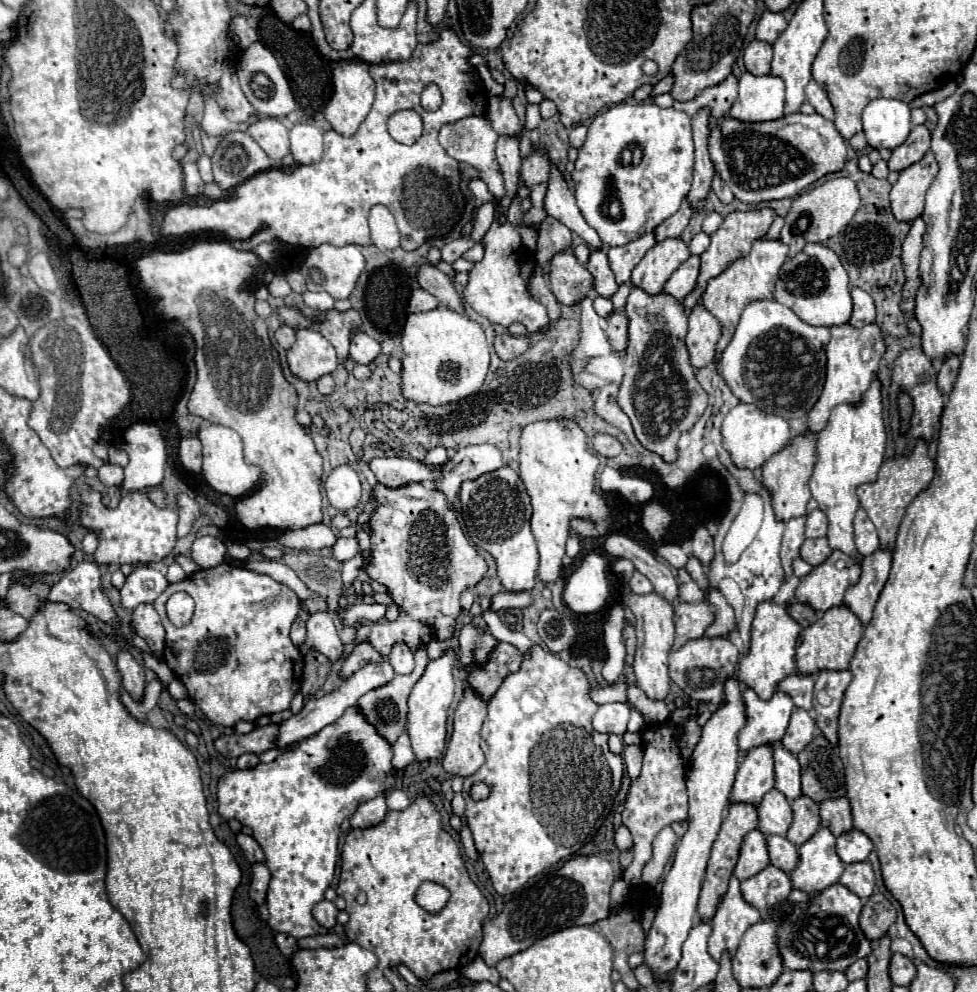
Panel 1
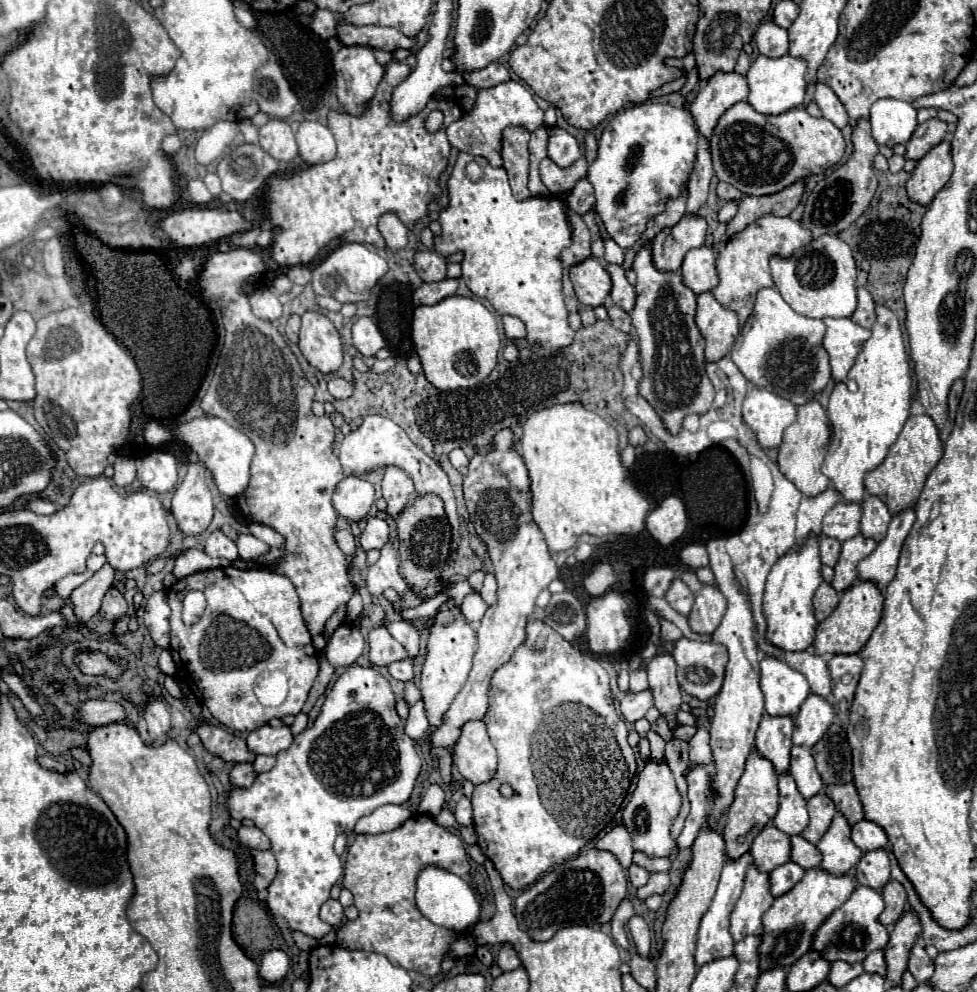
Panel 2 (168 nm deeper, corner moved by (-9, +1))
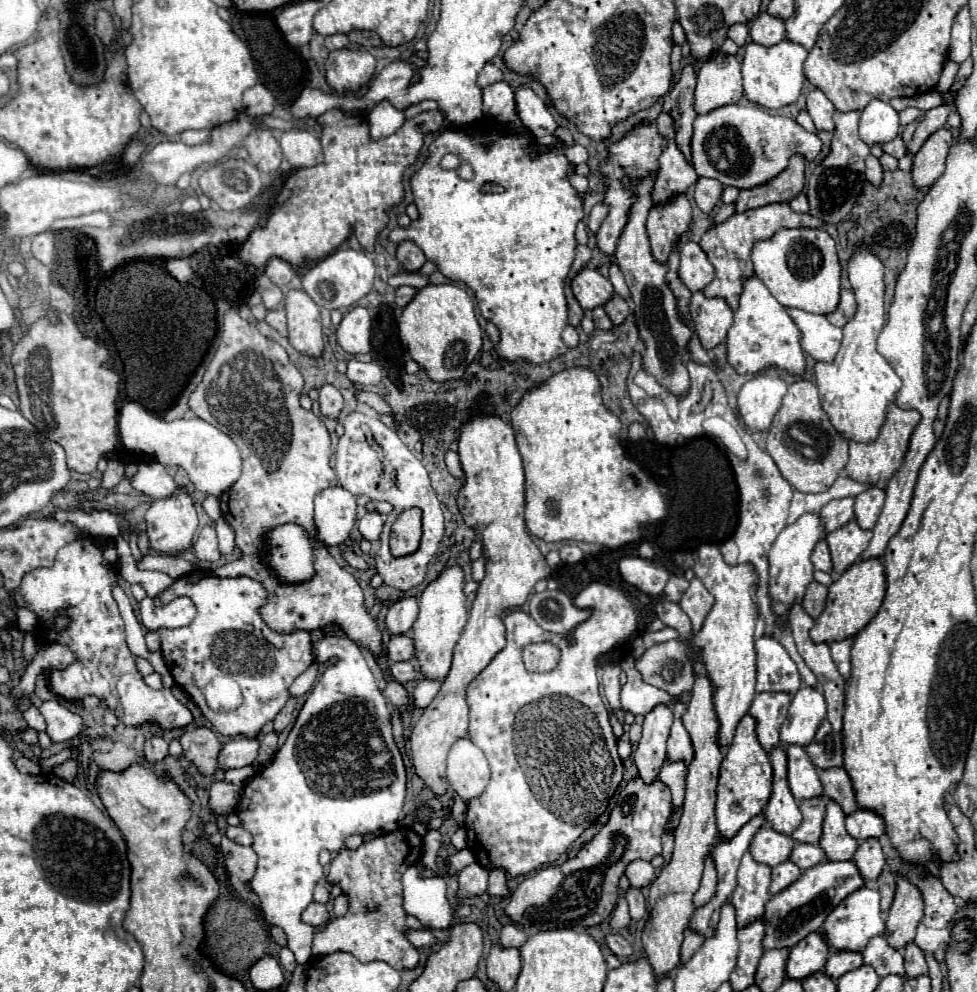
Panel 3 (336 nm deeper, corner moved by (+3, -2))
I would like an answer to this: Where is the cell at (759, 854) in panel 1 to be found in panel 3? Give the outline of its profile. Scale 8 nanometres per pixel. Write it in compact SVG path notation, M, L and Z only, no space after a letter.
M762 826L750 842L750 854L756 862L766 864L770 868L786 862L794 848L794 840L786 834L772 830L770 826Z

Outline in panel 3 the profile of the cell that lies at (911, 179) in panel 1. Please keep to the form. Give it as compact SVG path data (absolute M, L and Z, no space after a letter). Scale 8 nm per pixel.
M946 128L934 132L924 146L914 154L912 164L912 180L920 190L930 188L944 172L944 162L952 144L952 134Z

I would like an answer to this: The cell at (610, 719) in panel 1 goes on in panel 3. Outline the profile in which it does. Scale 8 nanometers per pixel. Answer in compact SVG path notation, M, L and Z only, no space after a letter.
M632 656L624 658L620 662L620 668L626 672L626 678L628 678L626 684L622 686L622 694L620 694L620 702L622 702L624 712L632 712L634 716L648 714L656 704L670 704L672 700L676 700L668 692L658 690L658 688L644 682L640 672L634 668Z

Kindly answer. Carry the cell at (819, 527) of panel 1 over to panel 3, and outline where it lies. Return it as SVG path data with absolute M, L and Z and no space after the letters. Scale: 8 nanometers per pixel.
M854 498L832 500L820 510L820 520L826 534L846 526L852 518L854 518Z

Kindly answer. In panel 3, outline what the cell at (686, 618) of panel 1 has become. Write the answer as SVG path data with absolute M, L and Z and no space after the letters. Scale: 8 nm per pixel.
M694 578L690 582L690 588L684 592L680 606L688 614L688 618L692 622L692 630L698 632L704 624L704 618L708 616L708 612L714 606L714 596L704 588L704 584L698 578Z

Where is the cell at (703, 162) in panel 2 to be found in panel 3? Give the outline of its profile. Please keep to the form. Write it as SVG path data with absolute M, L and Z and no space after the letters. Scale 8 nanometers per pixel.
M686 66L682 70L680 80L674 84L674 88L668 92L668 96L664 98L664 112L668 112L674 120L674 130L676 130L676 146L680 148L680 152L684 154L684 158L688 160L688 164L692 164L692 148L690 148L690 140L692 140L692 122L698 116L694 112L692 100L694 100L694 86L696 86L696 76L694 76L694 68Z

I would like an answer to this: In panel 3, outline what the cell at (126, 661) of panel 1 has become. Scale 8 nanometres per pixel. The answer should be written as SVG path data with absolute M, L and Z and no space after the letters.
M152 736L144 742L144 756L148 762L158 762L168 754L168 742L162 736Z

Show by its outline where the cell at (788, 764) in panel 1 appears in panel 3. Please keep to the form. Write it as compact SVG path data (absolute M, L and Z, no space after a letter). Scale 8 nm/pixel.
M788 746L788 784L792 790L792 796L796 800L806 800L822 794L822 784L818 778L816 768L808 760L808 754L802 746Z

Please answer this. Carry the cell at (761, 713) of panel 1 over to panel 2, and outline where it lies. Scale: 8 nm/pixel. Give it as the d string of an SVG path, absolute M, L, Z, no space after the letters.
M764 657L760 661L760 669L760 687L766 699L766 713L796 715L810 693L806 677L778 657Z

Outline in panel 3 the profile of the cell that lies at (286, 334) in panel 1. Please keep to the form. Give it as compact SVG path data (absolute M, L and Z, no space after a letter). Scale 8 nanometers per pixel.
M282 308L268 312L268 314L266 314L266 322L268 322L280 336L286 336L286 314L284 314Z

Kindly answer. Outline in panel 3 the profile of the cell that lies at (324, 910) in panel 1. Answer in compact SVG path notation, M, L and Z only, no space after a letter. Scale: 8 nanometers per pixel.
M312 902L304 912L302 912L302 920L314 928L318 926L324 926L328 924L330 920L330 914L328 914L328 908L324 904L318 904L318 902Z

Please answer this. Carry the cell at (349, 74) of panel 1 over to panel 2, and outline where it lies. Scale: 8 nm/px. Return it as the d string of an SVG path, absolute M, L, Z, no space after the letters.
M342 47L334 57L336 95L346 113L360 115L374 97L384 75L384 67L376 61L372 47Z

